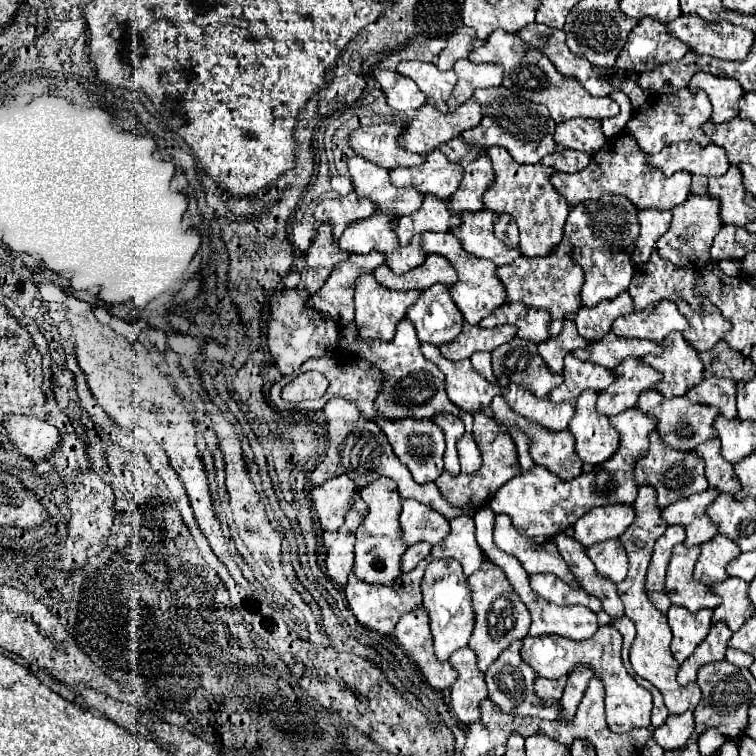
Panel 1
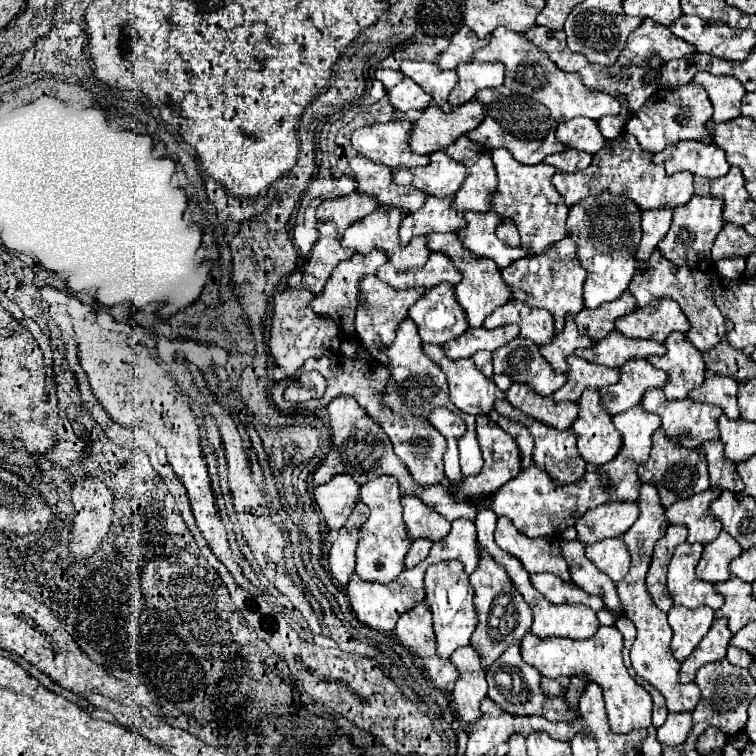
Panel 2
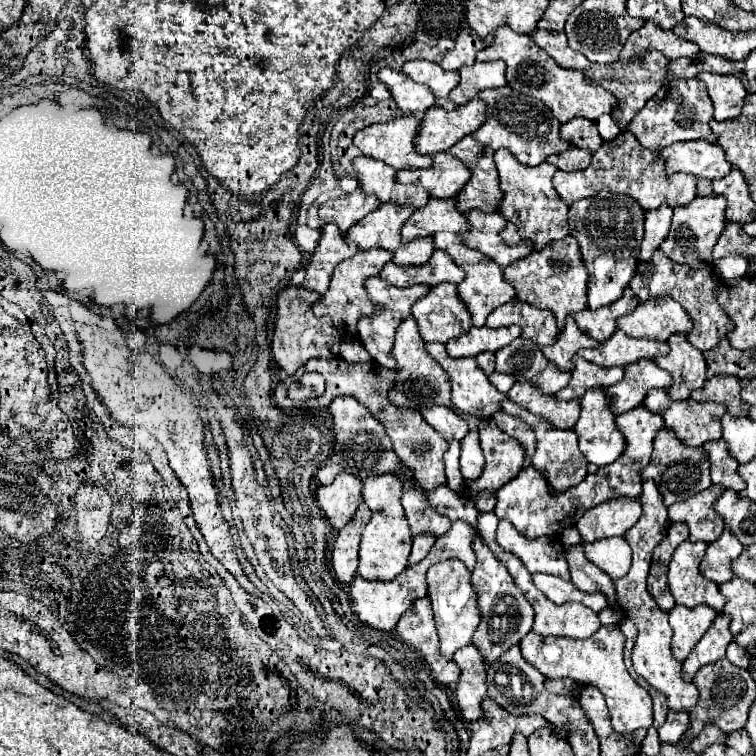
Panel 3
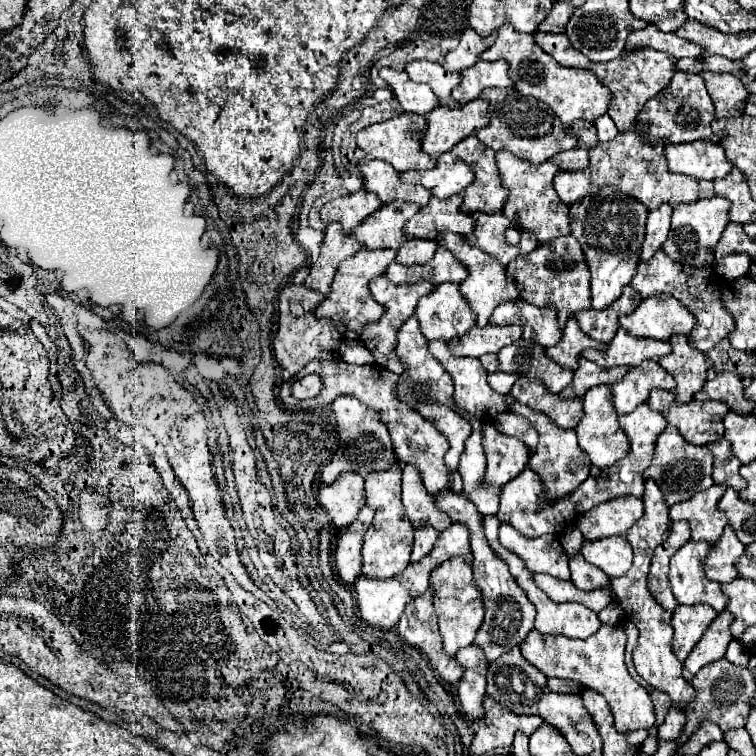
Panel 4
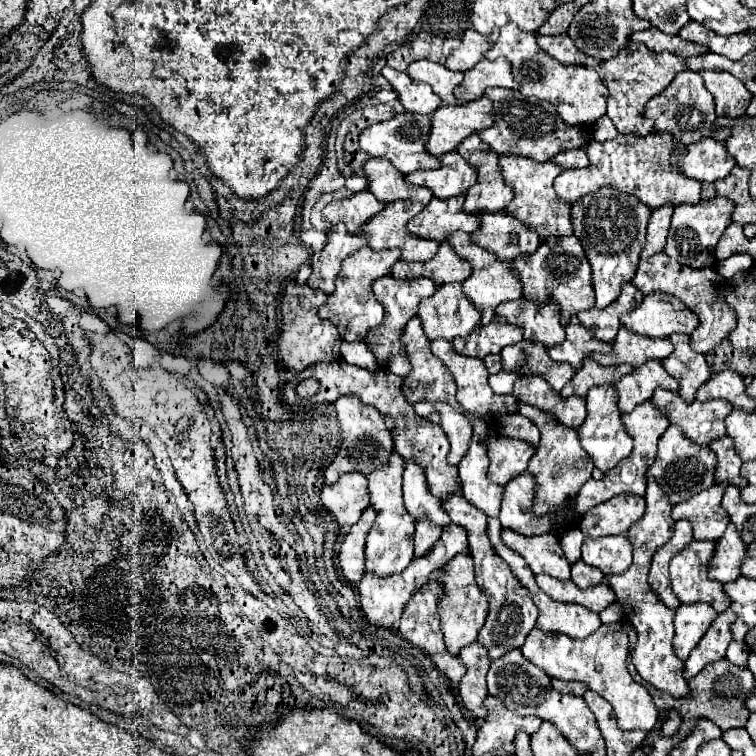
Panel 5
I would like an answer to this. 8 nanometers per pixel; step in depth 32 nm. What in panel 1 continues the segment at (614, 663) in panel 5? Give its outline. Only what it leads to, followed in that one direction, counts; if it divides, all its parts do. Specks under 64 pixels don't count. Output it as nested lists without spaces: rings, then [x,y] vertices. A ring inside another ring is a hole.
[[[608,624],[600,626],[598,632],[588,640],[570,640],[564,636],[526,636],[522,644],[522,660],[544,678],[560,678],[566,676],[574,664],[588,664],[592,666],[594,674],[602,678],[606,684],[606,718],[612,732],[628,732],[632,728],[650,726],[650,712],[652,712],[652,694],[636,684],[636,680],[626,672],[620,660],[622,636],[620,632]]]

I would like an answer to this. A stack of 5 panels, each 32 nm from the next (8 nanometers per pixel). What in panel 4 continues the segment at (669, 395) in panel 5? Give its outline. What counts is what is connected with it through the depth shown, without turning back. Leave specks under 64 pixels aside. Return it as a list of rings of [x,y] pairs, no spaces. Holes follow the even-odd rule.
[[[652,390],[646,404],[660,412],[688,444],[702,446],[720,440],[724,434],[722,418],[728,412],[728,406],[716,400],[678,402],[668,390]]]

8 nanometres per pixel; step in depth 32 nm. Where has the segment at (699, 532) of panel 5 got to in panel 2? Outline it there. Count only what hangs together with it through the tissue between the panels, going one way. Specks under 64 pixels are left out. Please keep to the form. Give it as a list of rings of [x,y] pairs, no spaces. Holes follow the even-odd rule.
[[[708,488],[706,492],[678,500],[676,504],[666,508],[666,520],[670,524],[684,524],[688,528],[688,544],[712,542],[720,534],[720,522],[710,516],[708,508],[718,496],[718,488]]]

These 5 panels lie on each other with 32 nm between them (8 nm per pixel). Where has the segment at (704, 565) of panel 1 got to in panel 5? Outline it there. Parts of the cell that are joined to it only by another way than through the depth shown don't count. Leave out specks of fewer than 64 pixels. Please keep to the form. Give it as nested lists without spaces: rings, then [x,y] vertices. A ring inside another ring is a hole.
[[[728,526],[724,536],[716,542],[712,560],[708,562],[708,578],[722,584],[732,582],[740,576],[740,562],[744,558],[746,544],[740,540],[736,528]]]

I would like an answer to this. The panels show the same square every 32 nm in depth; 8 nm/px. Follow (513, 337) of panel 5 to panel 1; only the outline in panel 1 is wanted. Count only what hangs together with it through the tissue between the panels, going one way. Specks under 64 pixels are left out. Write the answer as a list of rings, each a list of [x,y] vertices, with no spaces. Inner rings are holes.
[[[464,324],[462,332],[456,336],[456,340],[446,342],[440,346],[440,352],[446,360],[458,362],[464,358],[470,358],[478,350],[494,350],[500,344],[512,340],[516,336],[516,328],[512,326],[496,326],[496,328],[480,328],[472,324]]]

